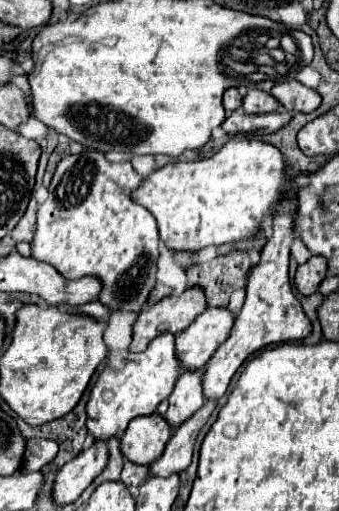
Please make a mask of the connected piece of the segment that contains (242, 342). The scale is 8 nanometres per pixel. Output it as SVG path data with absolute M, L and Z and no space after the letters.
M285 199L279 203L277 213L273 217L273 235L261 251L261 261L257 267L251 269L247 279L247 299L235 319L235 325L229 333L229 339L215 351L213 359L207 363L205 377L203 377L203 391L209 399L219 399L227 387L235 371L243 365L243 361L261 347L285 343L285 341L299 341L311 335L313 325L305 315L299 299L293 295L289 283L289 249L293 243L293 211L295 201Z

